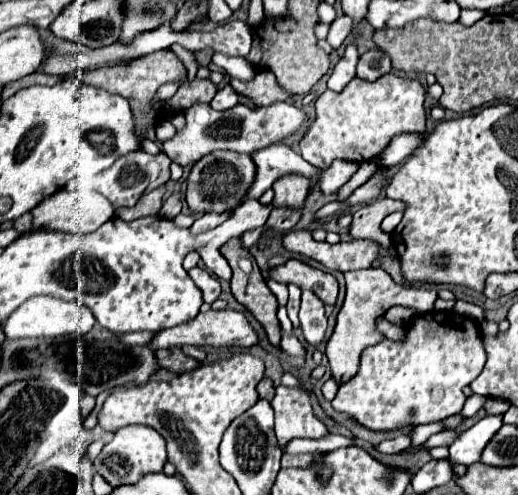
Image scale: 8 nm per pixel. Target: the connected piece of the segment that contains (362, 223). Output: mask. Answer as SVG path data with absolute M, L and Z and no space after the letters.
M380 195L380 197L378 197L376 201L372 201L370 205L362 205L362 207L352 215L350 235L352 235L352 237L374 239L374 241L378 241L380 245L390 247L390 237L380 229L380 223L382 223L382 219L384 219L386 215L390 215L392 211L404 211L404 203Z

